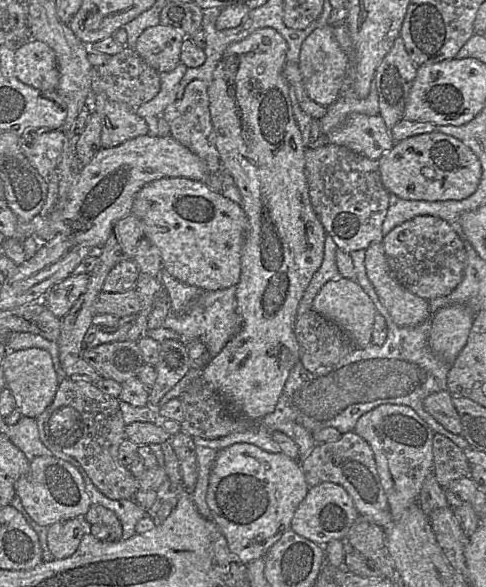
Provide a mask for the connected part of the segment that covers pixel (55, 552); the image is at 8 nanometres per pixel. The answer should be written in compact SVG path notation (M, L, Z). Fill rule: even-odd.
M83 516L56 522L47 527L47 544L54 559L71 556L91 526Z

